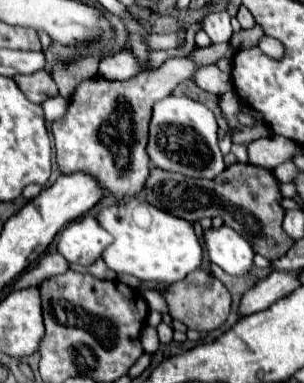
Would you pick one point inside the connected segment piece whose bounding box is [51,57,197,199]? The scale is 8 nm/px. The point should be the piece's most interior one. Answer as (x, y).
(104, 132)

